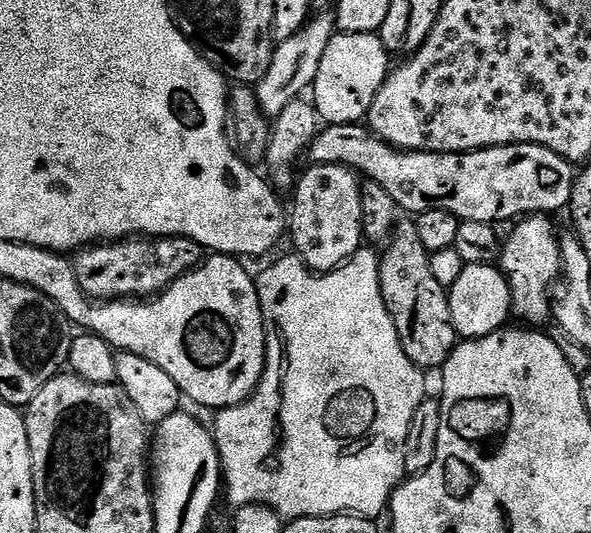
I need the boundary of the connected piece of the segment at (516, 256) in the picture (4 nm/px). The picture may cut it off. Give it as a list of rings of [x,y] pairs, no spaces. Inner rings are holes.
[[[535,214],[519,219],[510,237],[505,237],[500,267],[510,287],[510,302],[515,313],[523,316],[530,326],[542,326],[552,316],[552,289],[562,274],[560,232],[554,229],[549,215]],[[555,280],[555,284],[554,284]],[[551,287],[551,288],[550,288]]]

